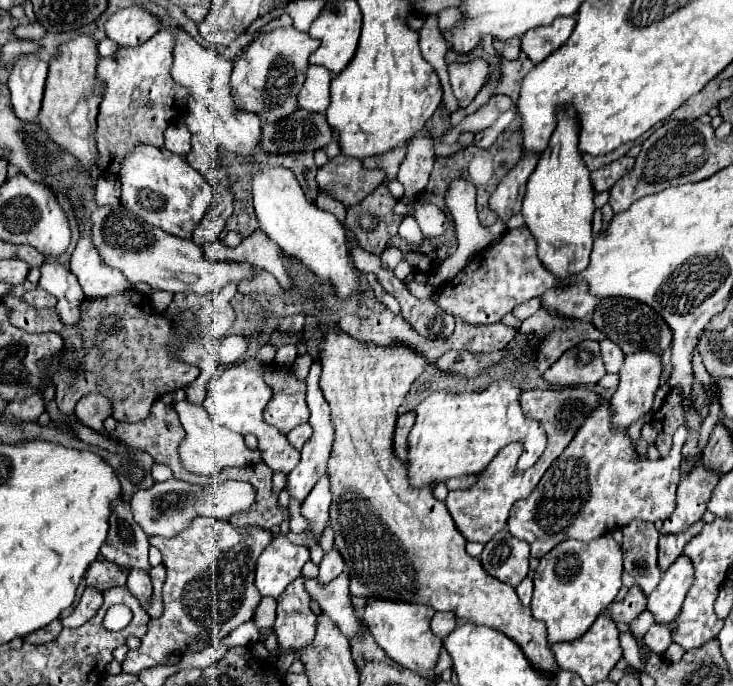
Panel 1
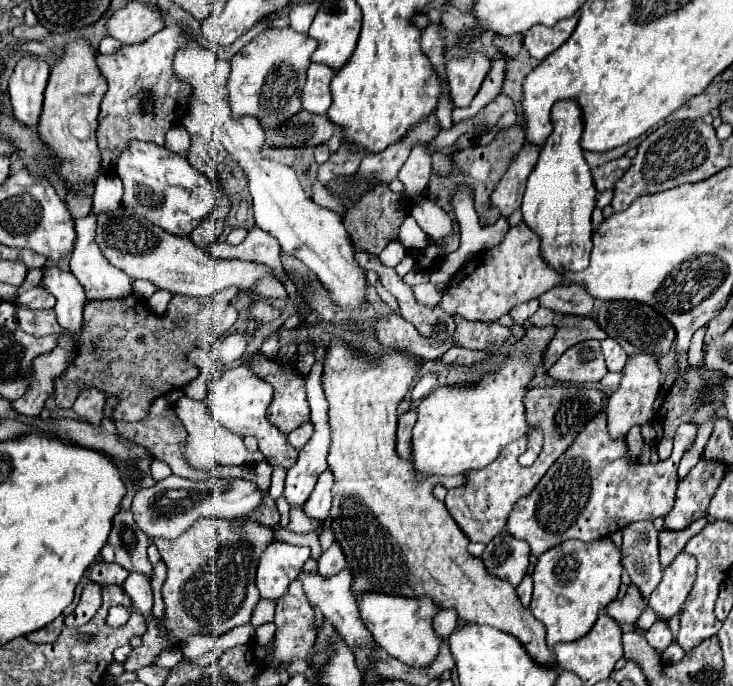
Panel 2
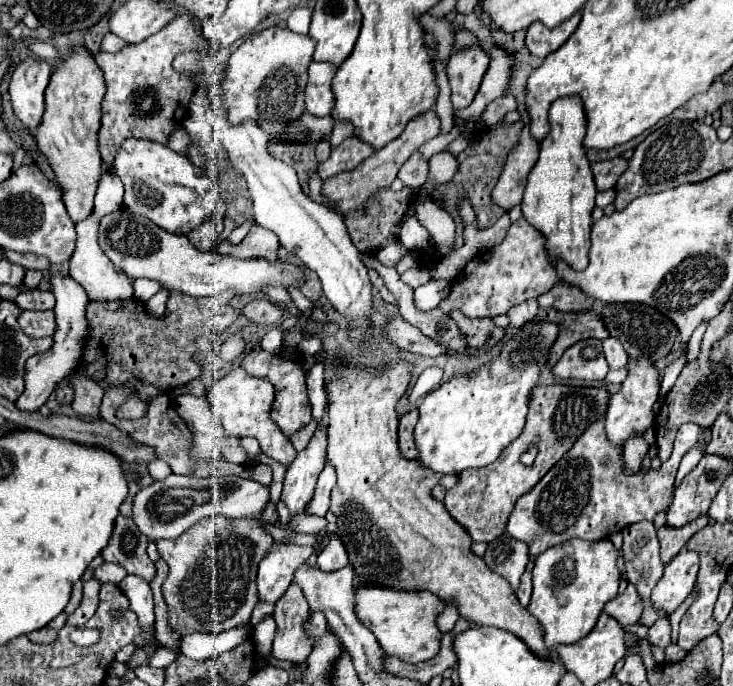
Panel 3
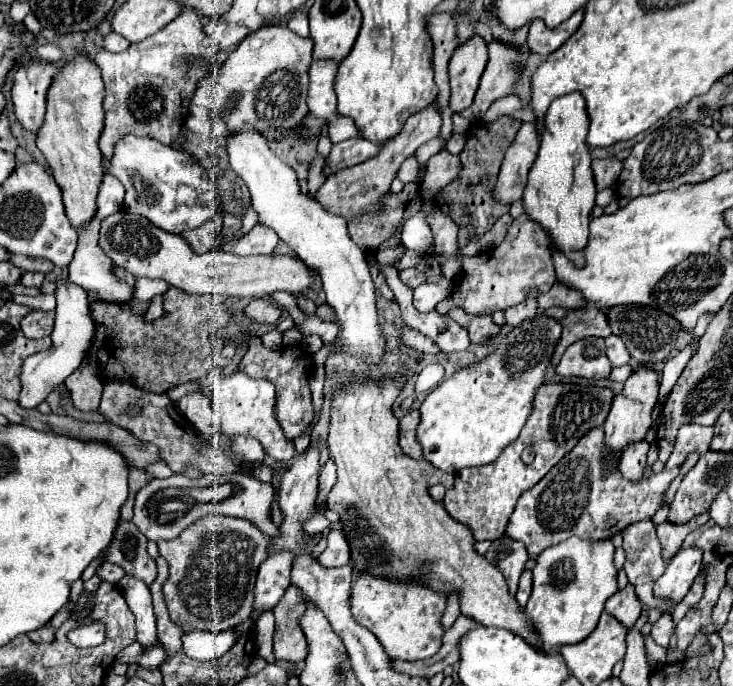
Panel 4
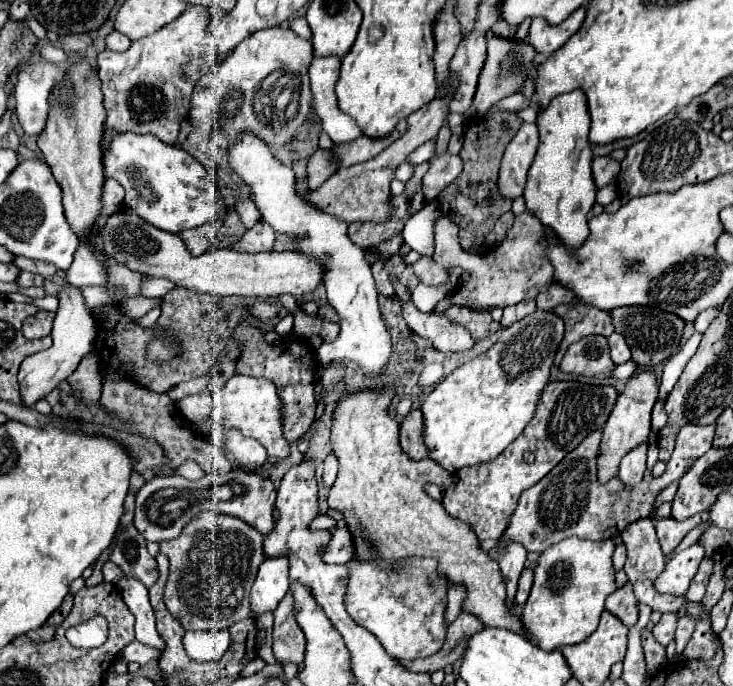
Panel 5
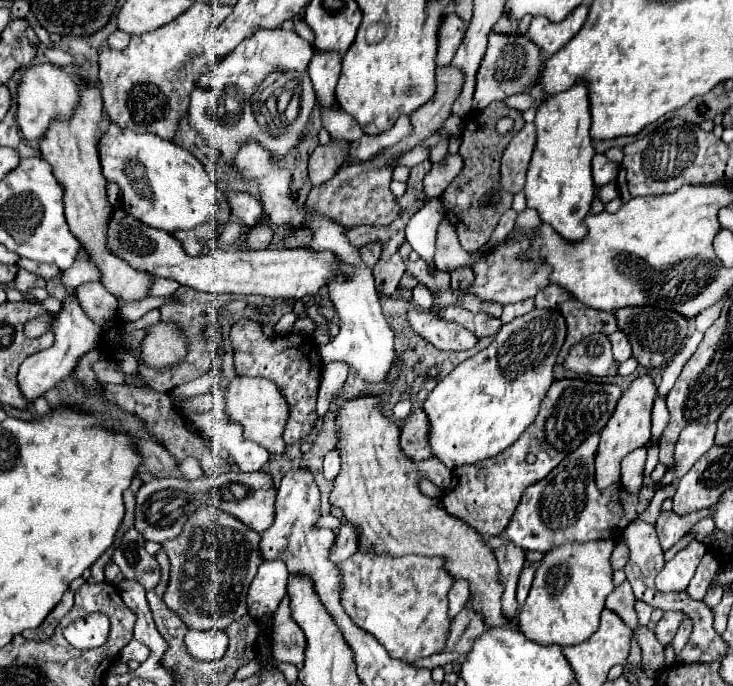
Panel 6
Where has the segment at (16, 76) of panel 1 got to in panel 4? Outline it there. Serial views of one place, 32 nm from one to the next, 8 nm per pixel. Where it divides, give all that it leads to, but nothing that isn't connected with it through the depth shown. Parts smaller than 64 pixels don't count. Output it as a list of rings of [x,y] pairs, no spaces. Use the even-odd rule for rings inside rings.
[[[28,60],[18,66],[12,86],[14,114],[26,132],[36,134],[44,124],[46,94],[60,66],[44,60]]]

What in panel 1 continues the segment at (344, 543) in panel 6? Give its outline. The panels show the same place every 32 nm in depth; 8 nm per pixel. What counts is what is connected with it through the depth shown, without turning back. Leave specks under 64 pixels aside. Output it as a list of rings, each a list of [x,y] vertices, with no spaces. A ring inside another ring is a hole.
[[[332,548],[330,552],[324,554],[322,562],[320,562],[320,574],[318,574],[318,580],[320,582],[328,582],[332,578],[336,578],[340,572],[344,572],[344,558],[342,554],[338,552],[338,548]]]

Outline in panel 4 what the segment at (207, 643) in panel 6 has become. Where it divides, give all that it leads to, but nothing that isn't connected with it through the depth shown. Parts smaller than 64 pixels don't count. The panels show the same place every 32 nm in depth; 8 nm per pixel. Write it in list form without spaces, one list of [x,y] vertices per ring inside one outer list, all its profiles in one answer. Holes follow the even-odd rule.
[[[230,629],[217,634],[195,630],[182,636],[186,654],[196,660],[217,660],[236,643],[237,635]]]

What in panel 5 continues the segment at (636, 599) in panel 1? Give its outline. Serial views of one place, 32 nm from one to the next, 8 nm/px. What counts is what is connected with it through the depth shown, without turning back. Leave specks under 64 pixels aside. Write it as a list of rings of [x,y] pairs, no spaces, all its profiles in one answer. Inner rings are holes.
[[[626,582],[622,588],[614,590],[608,598],[606,598],[606,610],[616,614],[628,628],[632,628],[638,620],[638,608],[636,608],[638,600],[634,598],[632,586]]]

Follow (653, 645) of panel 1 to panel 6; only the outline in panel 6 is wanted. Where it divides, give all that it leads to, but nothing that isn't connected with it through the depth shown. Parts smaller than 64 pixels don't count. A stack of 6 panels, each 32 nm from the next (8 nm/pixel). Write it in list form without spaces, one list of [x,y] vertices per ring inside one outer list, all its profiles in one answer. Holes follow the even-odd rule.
[[[664,612],[664,616],[662,616],[662,620],[658,622],[658,626],[656,626],[656,638],[658,638],[658,642],[660,644],[664,644],[664,646],[668,646],[670,642],[672,642],[672,638],[674,638],[674,634],[676,634],[676,630],[678,630],[678,626],[680,626],[680,622],[684,620],[686,616],[684,616],[684,612]]]

